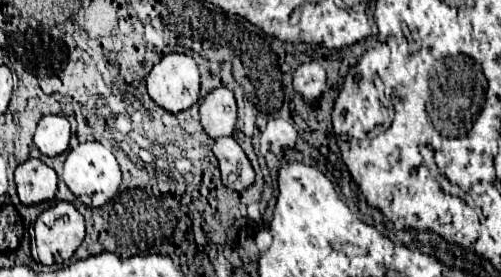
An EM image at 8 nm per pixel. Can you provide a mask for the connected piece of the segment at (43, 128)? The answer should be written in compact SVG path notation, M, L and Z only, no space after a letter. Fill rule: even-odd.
M45 115L37 123L35 145L43 155L55 157L69 147L69 121L63 115Z

